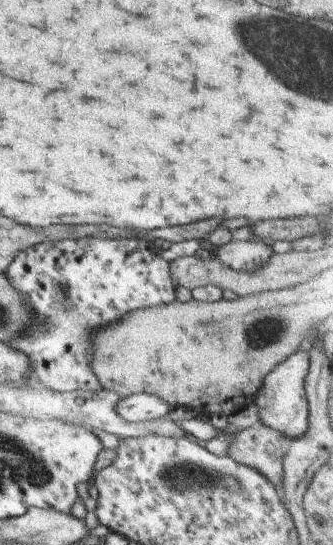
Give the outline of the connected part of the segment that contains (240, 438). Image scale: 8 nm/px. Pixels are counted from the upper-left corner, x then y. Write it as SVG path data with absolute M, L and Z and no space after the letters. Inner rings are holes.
M211 415L209 424L216 430L217 436L224 434L224 436L230 438L230 444L228 444L228 450L226 450L226 452L230 458L234 458L234 462L258 470L258 474L262 474L272 486L276 486L281 495L283 460L287 439L280 434L280 430L272 430L272 428L255 425L248 427L247 429L238 430L238 432L234 432L234 434L230 434L230 432L224 432L224 428L229 425L225 422L225 415Z

